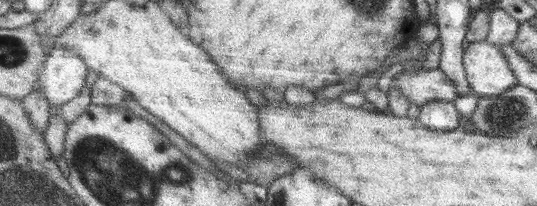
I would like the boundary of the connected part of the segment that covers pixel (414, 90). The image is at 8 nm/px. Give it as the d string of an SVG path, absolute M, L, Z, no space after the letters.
M433 68L433 69L420 69L420 70L409 70L402 71L402 73L397 74L394 78L399 84L400 92L412 103L422 106L430 101L452 101L457 97L458 88L451 81L450 77L444 74L443 69Z

